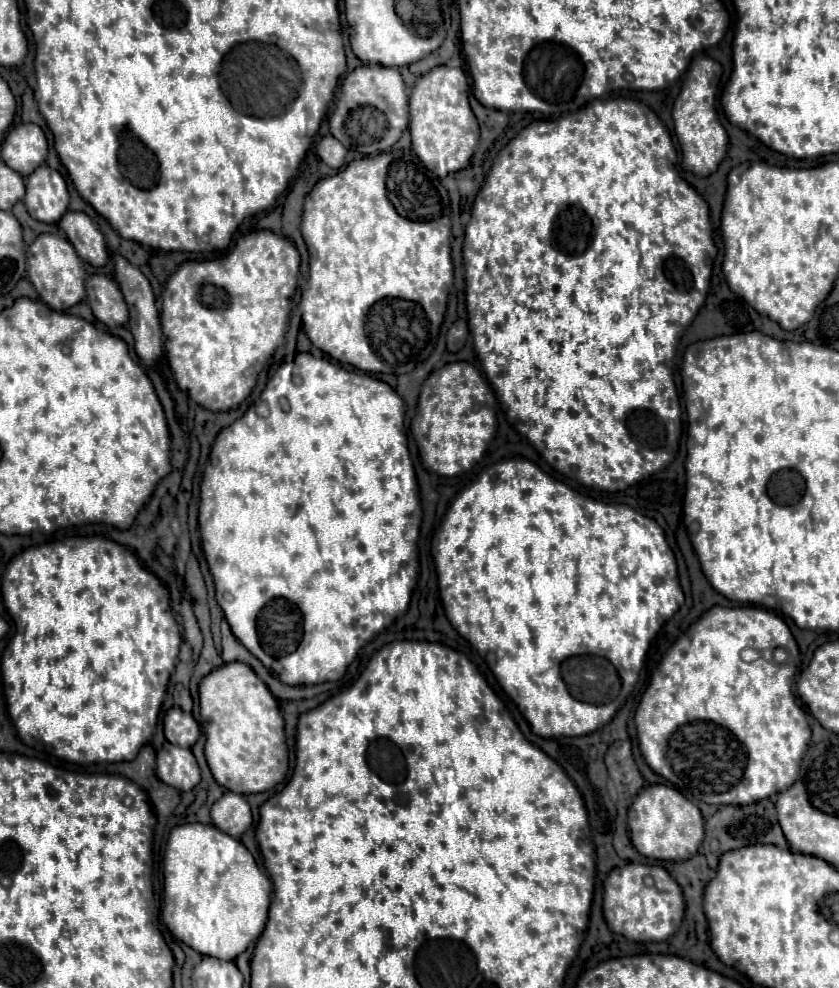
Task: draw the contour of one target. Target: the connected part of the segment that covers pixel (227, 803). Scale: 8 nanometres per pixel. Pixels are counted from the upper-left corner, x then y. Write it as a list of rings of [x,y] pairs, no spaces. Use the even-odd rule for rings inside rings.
[[[226,791],[210,809],[212,823],[228,833],[230,837],[238,839],[250,825],[252,825],[252,811],[242,795]]]

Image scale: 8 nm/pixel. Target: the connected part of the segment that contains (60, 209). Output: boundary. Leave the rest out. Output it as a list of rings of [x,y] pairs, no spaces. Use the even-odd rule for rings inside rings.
[[[48,165],[38,167],[30,179],[26,179],[24,205],[32,219],[42,223],[58,223],[68,211],[70,195],[64,177]]]

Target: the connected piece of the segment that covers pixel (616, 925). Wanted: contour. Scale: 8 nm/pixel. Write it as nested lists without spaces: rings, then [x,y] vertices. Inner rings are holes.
[[[628,863],[610,871],[604,881],[604,919],[608,927],[636,943],[666,941],[674,935],[684,917],[682,889],[664,867]]]

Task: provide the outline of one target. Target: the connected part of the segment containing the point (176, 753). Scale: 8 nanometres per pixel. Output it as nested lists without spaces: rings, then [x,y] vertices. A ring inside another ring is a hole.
[[[164,743],[156,753],[156,773],[178,791],[190,791],[200,781],[200,767],[190,749]]]

